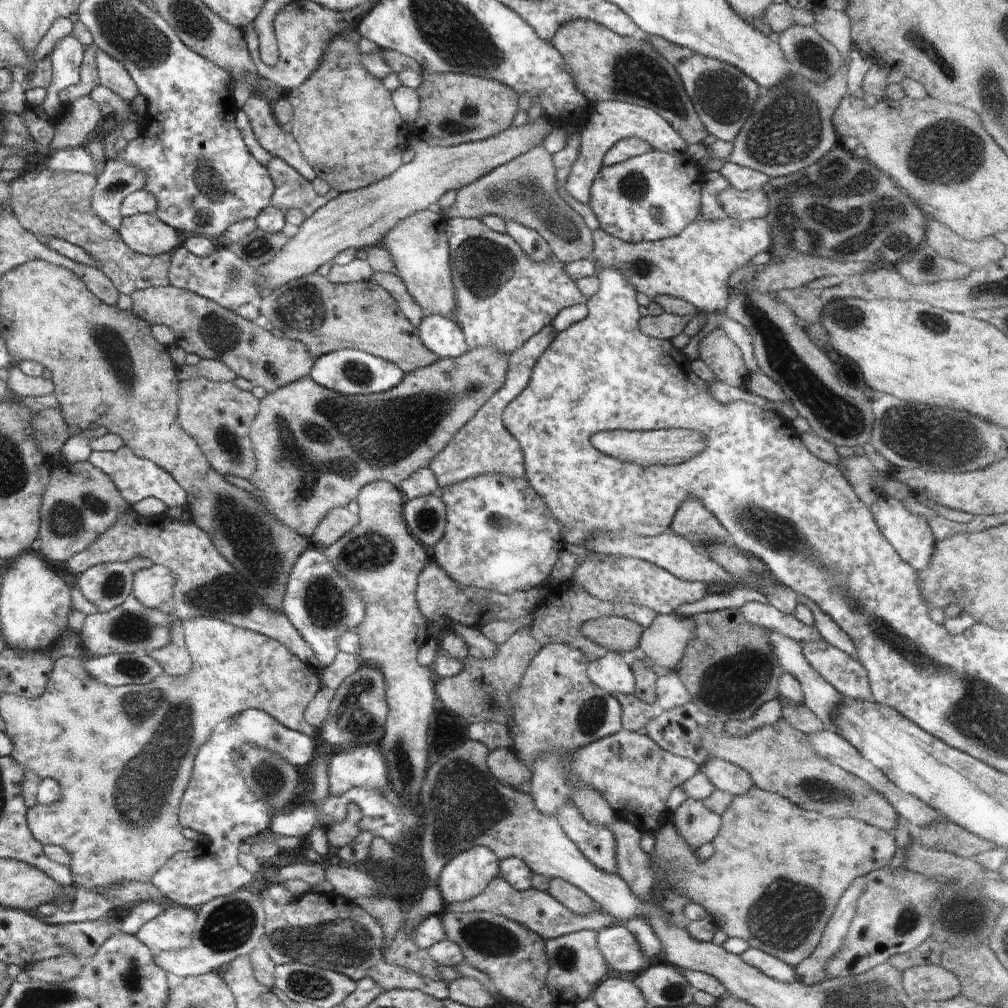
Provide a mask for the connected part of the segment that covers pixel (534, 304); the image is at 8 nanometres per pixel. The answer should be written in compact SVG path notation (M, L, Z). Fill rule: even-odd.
M449 217L444 224L448 236L450 273L457 305L452 317L460 326L468 349L494 348L509 356L514 350L522 348L522 344L526 344L530 336L551 325L560 310L587 302L578 291L576 282L564 272L564 268L555 265L554 256L550 256L546 262L532 260L512 236L495 232L476 218Z

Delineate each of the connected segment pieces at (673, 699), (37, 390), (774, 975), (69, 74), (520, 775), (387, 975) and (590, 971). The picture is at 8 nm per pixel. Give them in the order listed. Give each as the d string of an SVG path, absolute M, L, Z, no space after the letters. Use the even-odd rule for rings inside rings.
M674 669L670 670L668 674L657 676L656 696L657 710L670 710L692 701L690 692L686 690Z
M15 363L8 367L6 384L9 392L18 397L46 397L54 395L56 391L56 386L52 379L48 380L42 377L27 376L25 373L22 373L18 364Z
M749 947L739 955L743 961L746 961L746 964L757 968L771 979L788 984L792 984L797 980L795 967L791 967L784 961L770 956L764 951Z
M72 34L60 38L49 55L52 60L52 82L50 90L59 94L80 82L80 66L85 47Z
M509 748L489 750L487 765L492 776L502 784L529 794L532 773L514 758Z
M384 960L376 963L367 974L383 991L417 990L440 1000L449 996L449 986L444 980L435 981Z
M584 929L548 939L545 941L544 950L550 965L545 981L557 1002L570 1002L576 1005L580 1001L592 998L592 992L608 972L608 964L597 945L597 933Z

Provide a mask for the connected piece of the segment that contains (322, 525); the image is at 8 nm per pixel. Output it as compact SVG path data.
M347 506L332 508L323 520L318 522L310 541L315 548L326 548L347 534L359 521L359 513L352 513Z

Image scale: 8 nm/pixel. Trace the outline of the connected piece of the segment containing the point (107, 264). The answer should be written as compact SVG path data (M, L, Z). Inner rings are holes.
M45 168L24 171L10 184L13 213L22 228L38 241L44 238L58 238L82 248L94 258L96 268L114 284L118 293L132 295L132 292L149 287L169 285L168 272L171 254L156 257L134 252L122 241L118 229L106 224L93 208L97 177L82 172L52 172Z

